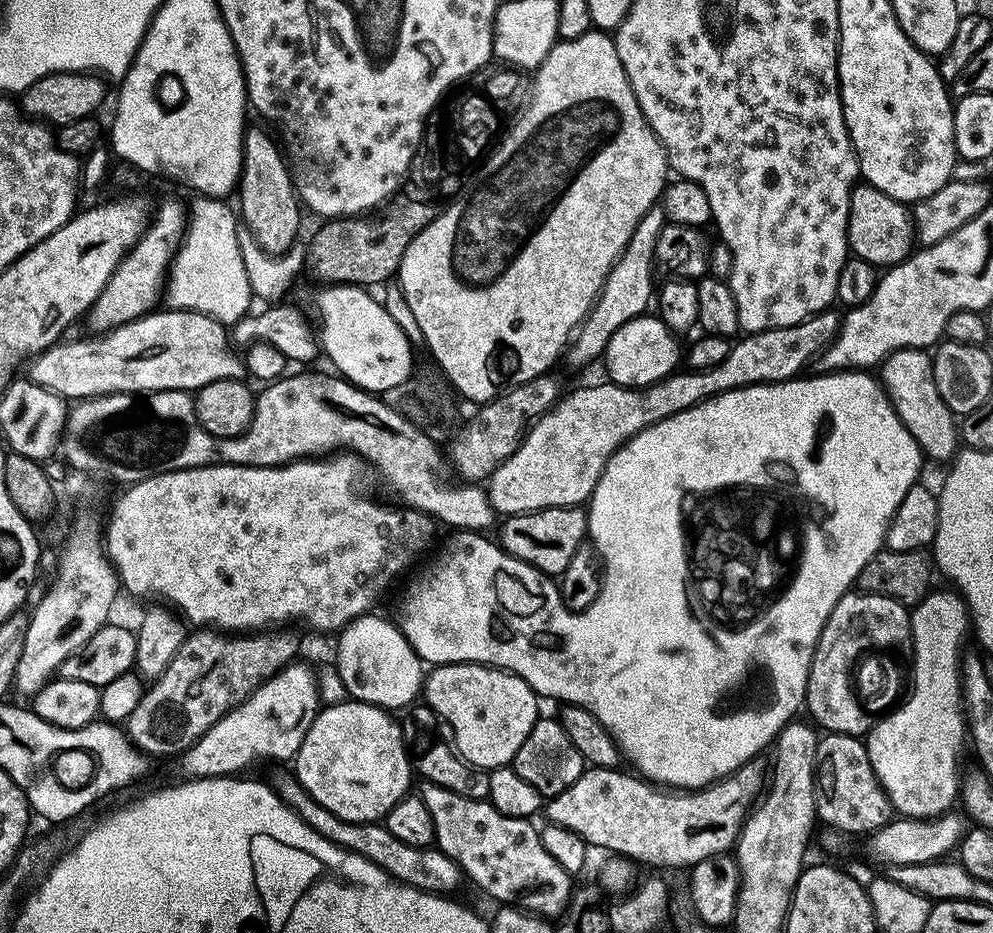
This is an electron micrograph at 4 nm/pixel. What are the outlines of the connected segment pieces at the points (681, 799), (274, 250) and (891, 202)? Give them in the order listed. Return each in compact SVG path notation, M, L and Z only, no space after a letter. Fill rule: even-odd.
M590 768L585 771L585 774L583 778L579 779L574 786L570 788L570 790L564 792L560 796L556 796L553 799L551 799L547 806L545 807L544 814L547 814L548 819L547 821L551 825L560 826L576 835L581 837L581 839L585 840L587 845L589 847L595 848L602 848L604 850L612 850L611 853L620 855L621 857L627 858L629 861L632 861L633 863L638 863L644 865L644 866L650 866L652 867L652 870L660 870L656 868L662 868L664 870L693 870L695 867L697 867L699 864L704 863L710 859L719 858L719 856L725 856L729 855L736 847L739 836L741 834L741 827L739 825L737 826L720 826L723 824L725 818L726 818L726 812L738 812L742 808L742 804L746 804L750 801L753 802L759 797L759 794L761 793L761 774L758 772L752 772L752 769L746 768L737 774L733 774L733 776L729 776L728 778L724 779L721 782L717 782L716 784L713 784L712 786L709 786L705 789L700 789L698 791L691 791L691 792L673 792L673 791L666 791L665 789L662 789L661 787L658 787L657 785L648 783L647 781L644 781L643 779L640 779L639 777L636 777L635 775L628 776L624 773L622 773L622 770L619 769L613 769L608 770L604 768Z
M260 128L247 129L244 137L244 169L240 171L238 185L238 212L243 223L248 223L247 231L258 246L269 256L277 258L285 255L301 239L302 205L296 194L296 187L292 184L290 165L281 145L273 140Z
M857 186L853 190L848 247L857 261L863 261L868 266L877 264L880 270L894 268L913 255L912 242L914 244L915 240L914 216L905 205L871 186Z

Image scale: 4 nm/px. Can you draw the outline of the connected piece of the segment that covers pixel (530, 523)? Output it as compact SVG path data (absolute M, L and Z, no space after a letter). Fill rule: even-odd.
M583 507L547 508L541 512L529 512L527 516L509 516L503 524L499 529L500 547L549 578L563 577L570 562L574 562L581 548L585 547L588 536L588 513Z

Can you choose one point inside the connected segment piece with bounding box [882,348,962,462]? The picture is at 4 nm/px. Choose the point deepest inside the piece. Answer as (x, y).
(908, 378)

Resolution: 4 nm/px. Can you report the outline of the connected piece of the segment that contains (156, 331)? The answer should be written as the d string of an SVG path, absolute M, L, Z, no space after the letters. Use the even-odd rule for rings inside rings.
M160 311L92 338L96 340L57 344L33 359L31 380L69 402L79 402L117 394L196 394L219 380L233 379L227 351L230 332L225 325L195 311Z

